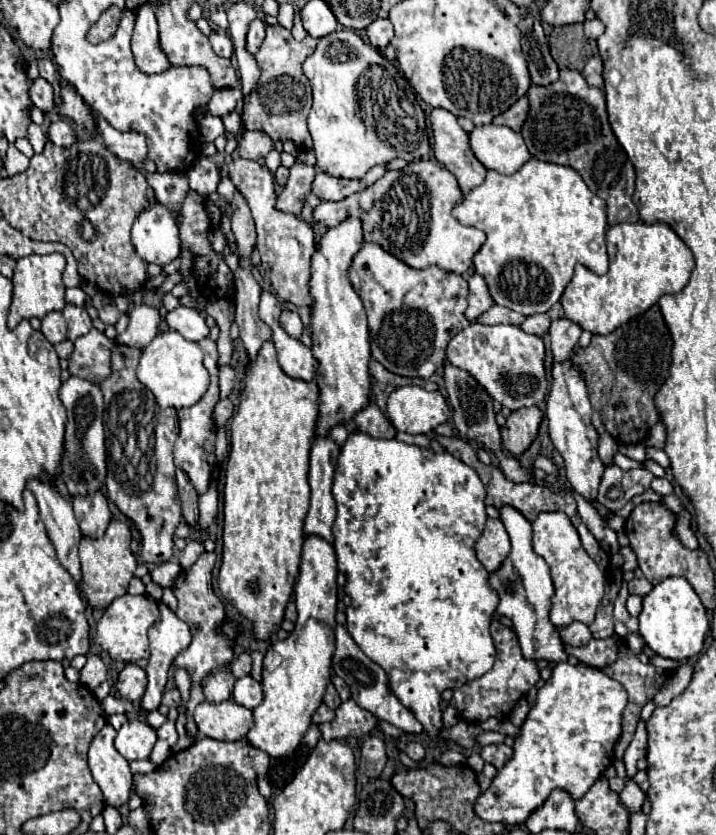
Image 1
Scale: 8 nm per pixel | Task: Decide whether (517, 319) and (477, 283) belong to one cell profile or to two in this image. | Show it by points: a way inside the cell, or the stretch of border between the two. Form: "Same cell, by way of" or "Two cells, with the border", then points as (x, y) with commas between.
Two cells, with the border (476, 321), (476, 318), (478, 318), (478, 316), (481, 316), (484, 312), (486, 312), (486, 310), (489, 310), (495, 303)

